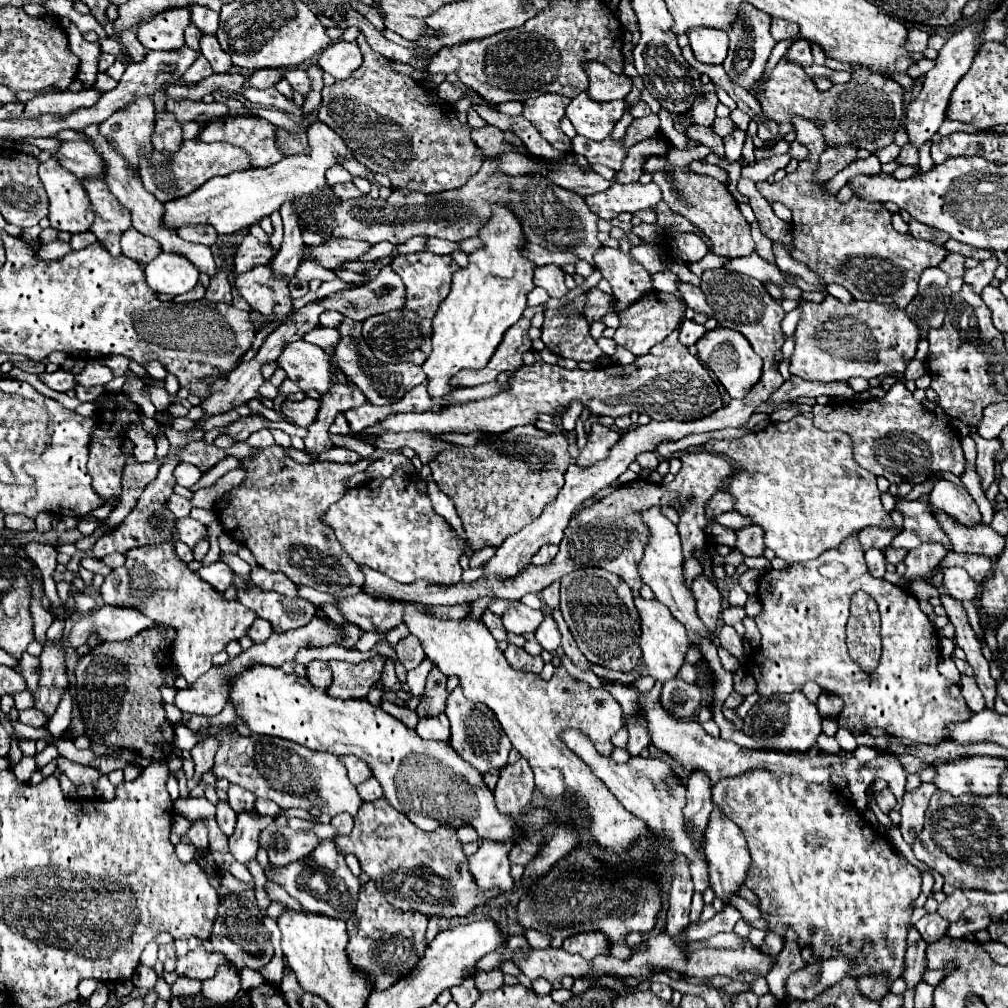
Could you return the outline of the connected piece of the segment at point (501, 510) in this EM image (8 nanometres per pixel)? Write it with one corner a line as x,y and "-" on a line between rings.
563,414
553,415
558,433
540,431
534,425
516,427
504,433
482,433
482,439
474,447
452,445
428,463
442,493
454,501
472,551
500,547
508,535
514,535
524,525
532,523
542,515
544,507
556,499
570,465
568,443
562,433

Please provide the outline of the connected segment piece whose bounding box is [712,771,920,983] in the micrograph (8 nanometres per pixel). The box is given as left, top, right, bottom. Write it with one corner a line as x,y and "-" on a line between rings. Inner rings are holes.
752,771
748,775
724,778
720,779
718,783
714,783
712,787
712,801
728,819
732,819
742,829
742,833
746,837
748,851
750,851
750,857
752,857
752,867
748,869
748,883
746,883
746,887
752,889
760,897
760,911
762,911
764,919
770,923
770,931
774,931
774,933
784,937
782,925
790,925
796,931
796,935
798,935
800,947
812,945
814,953
820,955
820,959
828,959
828,957
834,957
838,953
856,957
860,965
856,967
852,977
870,975
870,973
882,973
882,971
890,973
890,983
900,977
900,971
904,967
906,933
910,929
910,921
908,919
912,915
910,903
920,895
920,869
914,867
912,863
908,863
900,853
896,853
892,843
888,843
886,837
878,835
872,829
872,825
868,825
864,821
864,817
860,815
860,811
856,811
856,807
852,805
852,801
848,797
840,795
838,791
834,793
834,787
828,787
828,783
816,785
816,783
804,783
802,779
776,779
776,777
768,775
766,771

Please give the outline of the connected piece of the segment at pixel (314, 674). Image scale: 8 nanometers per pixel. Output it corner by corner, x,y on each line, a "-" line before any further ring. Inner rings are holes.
312,661
312,663
308,663
306,671
308,671
308,679
310,679
312,685
324,689
330,683
332,671
330,671
330,667
324,661

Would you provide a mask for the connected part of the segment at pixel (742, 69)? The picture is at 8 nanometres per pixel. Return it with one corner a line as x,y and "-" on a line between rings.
744,3
744,7
740,7
740,19
736,19
736,27
732,27
732,31
728,33
730,51
728,51
728,57
724,59
724,69
730,77
730,81
740,85
742,89
750,89
758,83
760,75
764,73
768,55
776,45
776,41
772,39
772,35
768,31
770,19
772,17
764,15
764,11
756,11
756,7
752,7
750,3

